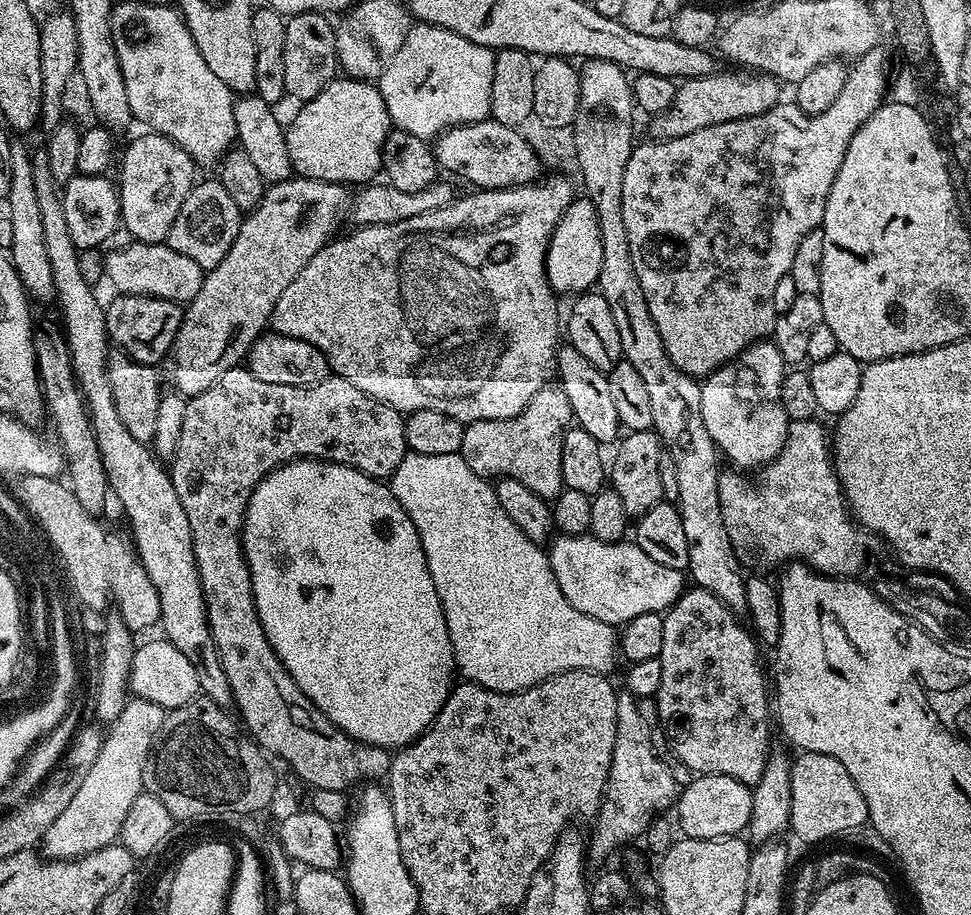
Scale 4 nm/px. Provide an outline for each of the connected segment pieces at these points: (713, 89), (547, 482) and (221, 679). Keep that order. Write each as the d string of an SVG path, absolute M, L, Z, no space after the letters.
M717 70L711 76L683 81L676 89L672 107L651 121L651 135L665 140L678 138L694 134L694 130L702 130L706 126L718 126L718 122L734 122L738 118L757 116L781 103L781 85L776 78L758 72L740 73L744 74Z
M545 386L534 394L534 398L514 418L505 420L475 420L465 427L462 434L460 457L474 470L474 474L485 478L509 476L530 486L534 494L546 501L553 501L563 492L562 442L564 434L573 427L570 402L558 386Z
M40 150L32 156L32 173L34 174L34 191L38 194L38 207L42 210L42 234L46 241L46 258L50 258L50 270L54 273L55 303L60 304L60 316L64 319L62 331L64 339L68 341L70 358L74 366L76 380L80 384L80 391L84 394L84 403L88 406L88 417L94 430L94 438L98 442L98 454L102 454L102 462L106 466L106 478L111 495L120 503L122 511L128 515L128 524L132 527L131 543L134 545L135 555L139 556L150 582L154 582L154 590L158 590L160 603L159 627L164 628L163 639L170 641L186 658L190 658L190 666L198 674L200 691L207 699L213 700L219 708L225 710L233 707L230 682L226 682L226 670L222 670L222 662L218 654L218 646L214 646L214 638L208 625L206 602L202 594L202 582L198 578L198 566L194 562L194 546L190 538L190 522L186 519L186 510L182 510L182 501L172 485L169 469L158 459L151 447L138 438L133 438L130 430L122 418L118 418L118 410L114 407L114 394L110 391L110 378L108 377L108 353L110 341L106 330L105 305L100 304L96 297L97 289L87 284L82 278L79 265L81 249L74 246L74 238L70 238L70 230L66 227L66 214L62 210L61 189L56 183L54 174L50 174L47 151Z

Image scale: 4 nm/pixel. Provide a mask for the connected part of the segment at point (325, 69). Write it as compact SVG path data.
M299 12L286 20L285 77L286 93L296 102L312 100L338 76L336 30L323 12Z

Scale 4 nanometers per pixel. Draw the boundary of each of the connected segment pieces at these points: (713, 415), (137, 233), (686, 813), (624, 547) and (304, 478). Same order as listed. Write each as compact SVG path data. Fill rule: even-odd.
M757 342L744 352L739 352L729 364L723 364L721 368L715 368L712 373L703 377L700 384L702 422L706 430L710 430L710 438L716 443L723 459L728 459L733 469L763 469L764 465L776 459L784 449L790 423L784 404L780 400L780 384L785 375L786 365L778 346L771 342Z
M151 130L143 134L129 142L118 160L120 218L123 231L128 231L133 241L162 244L174 226L174 218L178 218L178 210L182 210L182 202L186 202L186 194L190 194L198 168L190 154L170 138Z
M701 776L692 778L688 785L681 787L674 805L676 820L685 837L689 840L705 840L706 838L722 838L723 836L739 836L747 829L752 813L752 788L729 776Z
M560 534L551 541L547 554L554 578L558 578L562 594L566 594L566 602L574 610L582 610L582 614L613 626L623 626L630 618L638 618L638 614L663 614L686 591L686 576L681 569L654 562L634 542L611 544L590 534Z
M315 458L292 460L289 464L275 468L269 476L261 478L258 486L253 488L248 508L244 511L240 546L244 549L244 557L250 570L254 606L266 638L286 666L290 678L294 678L298 690L302 690L306 698L310 698L310 702L314 702L314 706L318 706L318 710L322 710L326 718L330 718L330 722L334 722L361 744L399 750L417 740L436 720L454 687L454 661L446 614L442 610L434 578L430 578L430 570L426 566L426 554L422 550L418 530L414 522L410 522L406 510L402 510L402 502L394 498L391 487L385 481L375 480L345 464L332 464L328 460Z

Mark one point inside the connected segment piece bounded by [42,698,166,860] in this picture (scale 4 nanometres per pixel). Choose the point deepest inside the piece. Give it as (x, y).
(94, 818)

